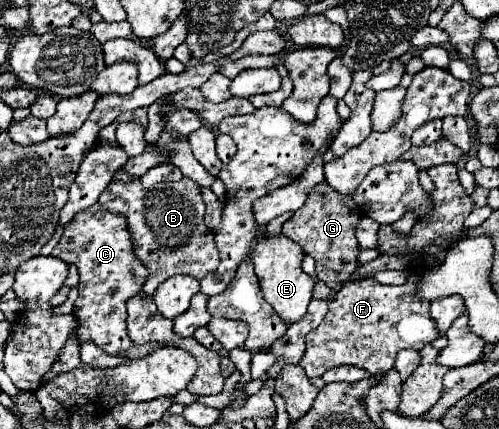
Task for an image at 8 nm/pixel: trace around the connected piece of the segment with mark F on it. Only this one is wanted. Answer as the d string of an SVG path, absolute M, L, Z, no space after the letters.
M410 273L408 283L400 287L380 285L374 277L358 277L358 279L346 281L342 289L336 293L334 301L328 303L328 313L322 319L322 325L312 329L306 337L306 353L298 363L306 371L306 375L322 377L324 371L344 365L344 363L362 367L370 371L370 375L376 375L380 371L388 371L390 367L394 367L394 359L398 351L402 349L420 351L424 345L440 337L440 333L436 333L438 329L434 327L434 319L430 317L430 303L418 301L418 297L414 297L414 275L416 273Z

